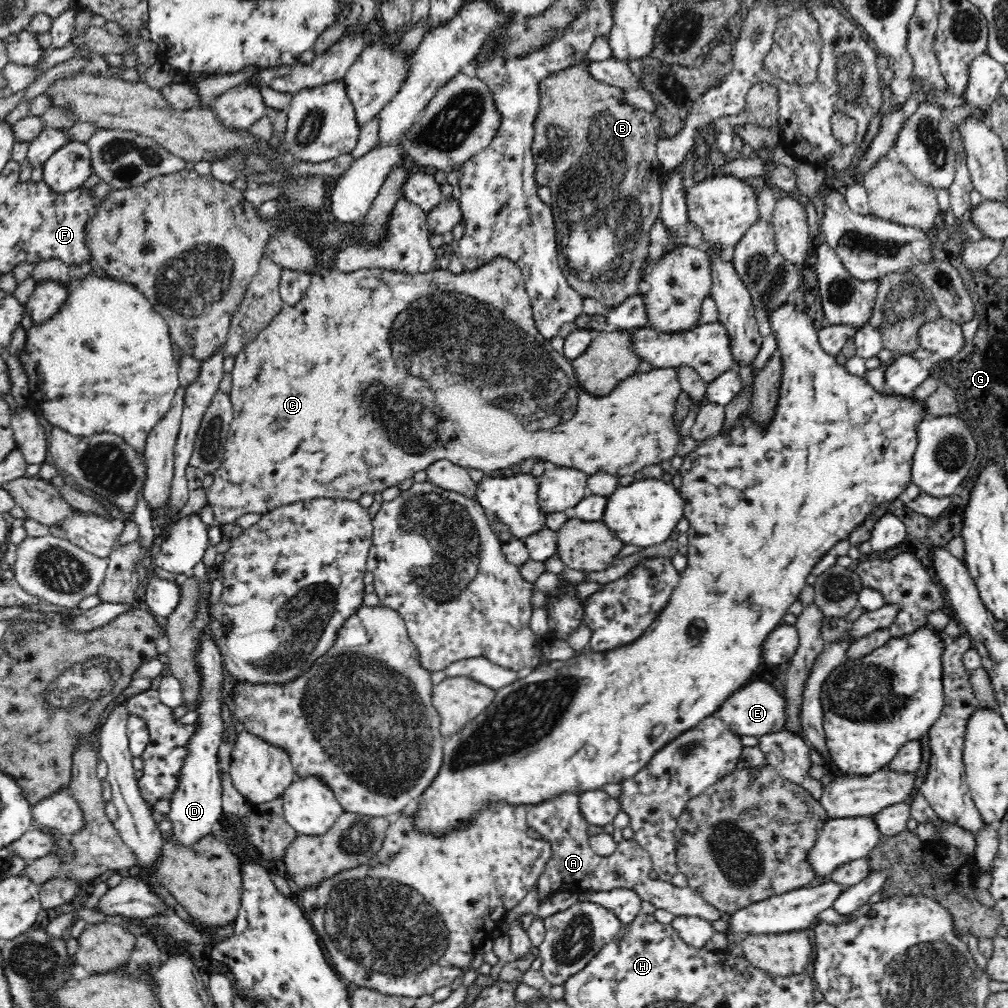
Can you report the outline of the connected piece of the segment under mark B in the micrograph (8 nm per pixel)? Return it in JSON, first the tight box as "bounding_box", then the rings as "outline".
{"bounding_box":[531,66,664,310],"outline":[[[579,66],[540,82],[540,107],[531,149],[537,161],[538,185],[552,190],[550,205],[555,218],[560,269],[566,282],[582,298],[593,298],[600,310],[610,310],[638,292],[652,224],[661,209],[664,168],[656,152],[659,138],[654,115],[629,104],[620,88],[595,80],[585,67]]]}

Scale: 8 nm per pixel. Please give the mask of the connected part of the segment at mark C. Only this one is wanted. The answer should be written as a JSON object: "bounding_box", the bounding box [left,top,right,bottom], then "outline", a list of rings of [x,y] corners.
{"bounding_box":[206,256,683,525],"outline":[[[498,256],[472,272],[458,274],[441,268],[415,275],[380,269],[360,269],[348,274],[318,269],[312,274],[300,302],[285,304],[275,314],[271,324],[234,356],[231,390],[228,394],[234,416],[228,439],[224,443],[224,460],[216,468],[213,482],[206,489],[207,504],[213,508],[215,520],[220,525],[234,524],[244,514],[264,514],[272,508],[298,501],[315,498],[358,501],[363,494],[374,495],[390,486],[398,486],[406,478],[412,478],[417,472],[426,470],[430,464],[442,459],[466,470],[475,468],[486,474],[511,473],[522,462],[532,459],[534,462],[542,460],[547,467],[572,467],[588,476],[604,472],[620,478],[624,475],[633,476],[646,465],[660,464],[676,456],[675,451],[683,437],[679,433],[680,424],[675,424],[673,419],[675,404],[681,392],[676,369],[656,367],[640,376],[629,376],[604,396],[586,392],[576,380],[577,374],[571,361],[566,355],[557,352],[550,339],[544,337],[535,326],[522,271],[509,258]]]}

